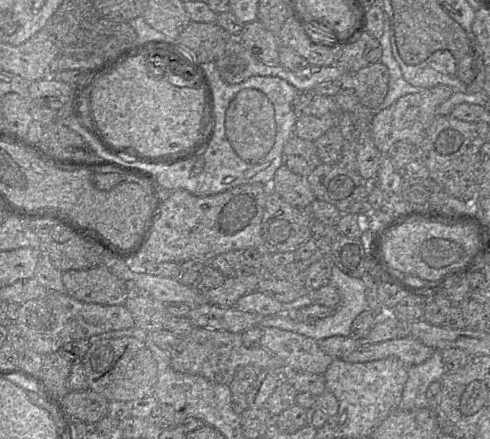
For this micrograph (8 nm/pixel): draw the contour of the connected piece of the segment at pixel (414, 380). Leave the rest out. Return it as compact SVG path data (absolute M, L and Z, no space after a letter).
M435 350L423 363L407 366L408 379L405 383L398 409L414 410L428 407L426 391L435 381L445 375L441 350Z

